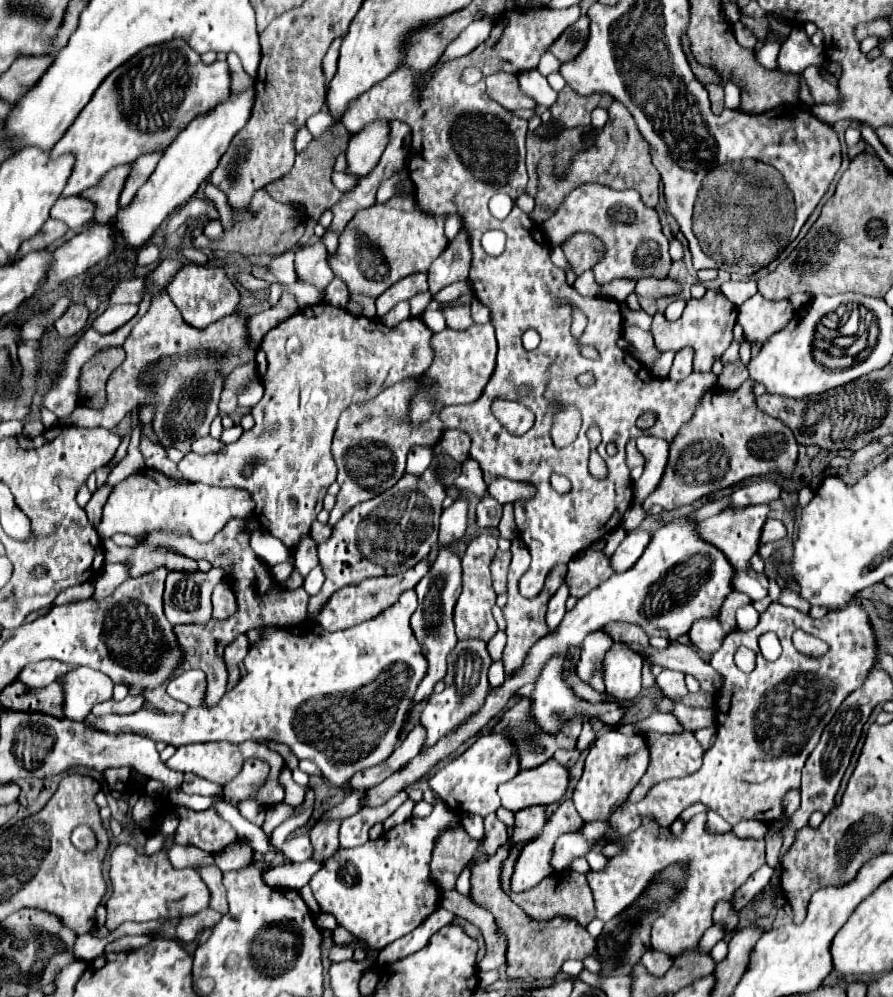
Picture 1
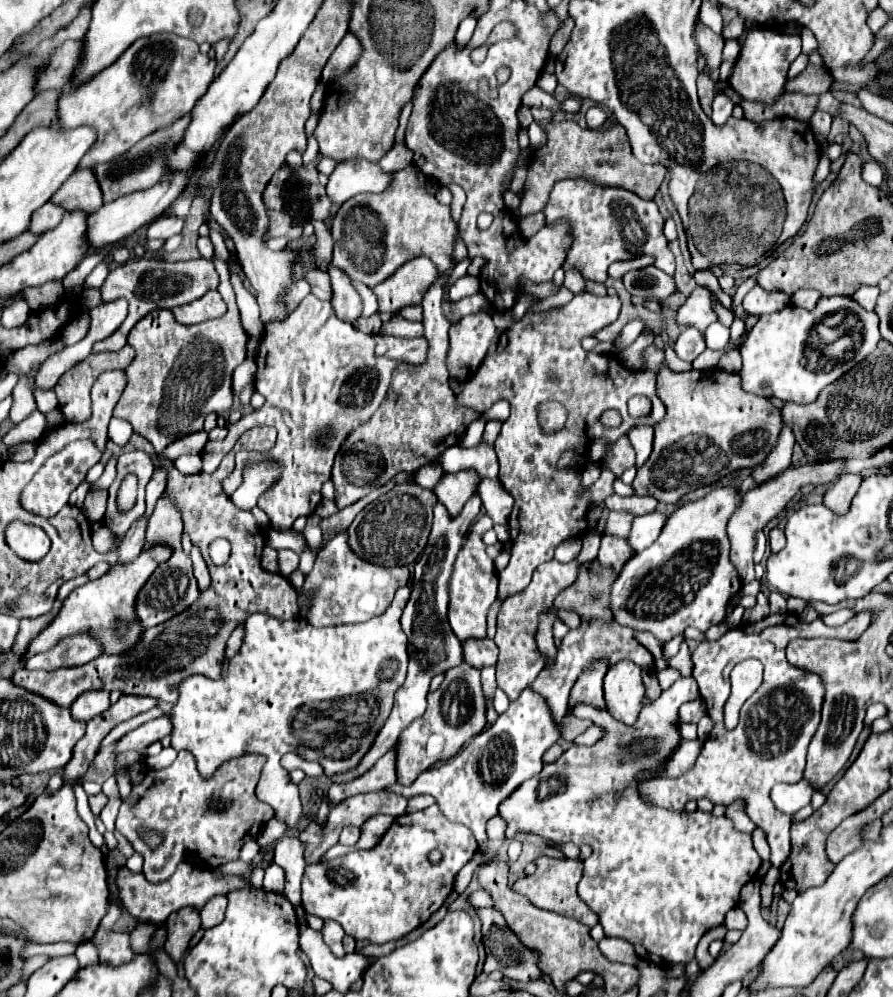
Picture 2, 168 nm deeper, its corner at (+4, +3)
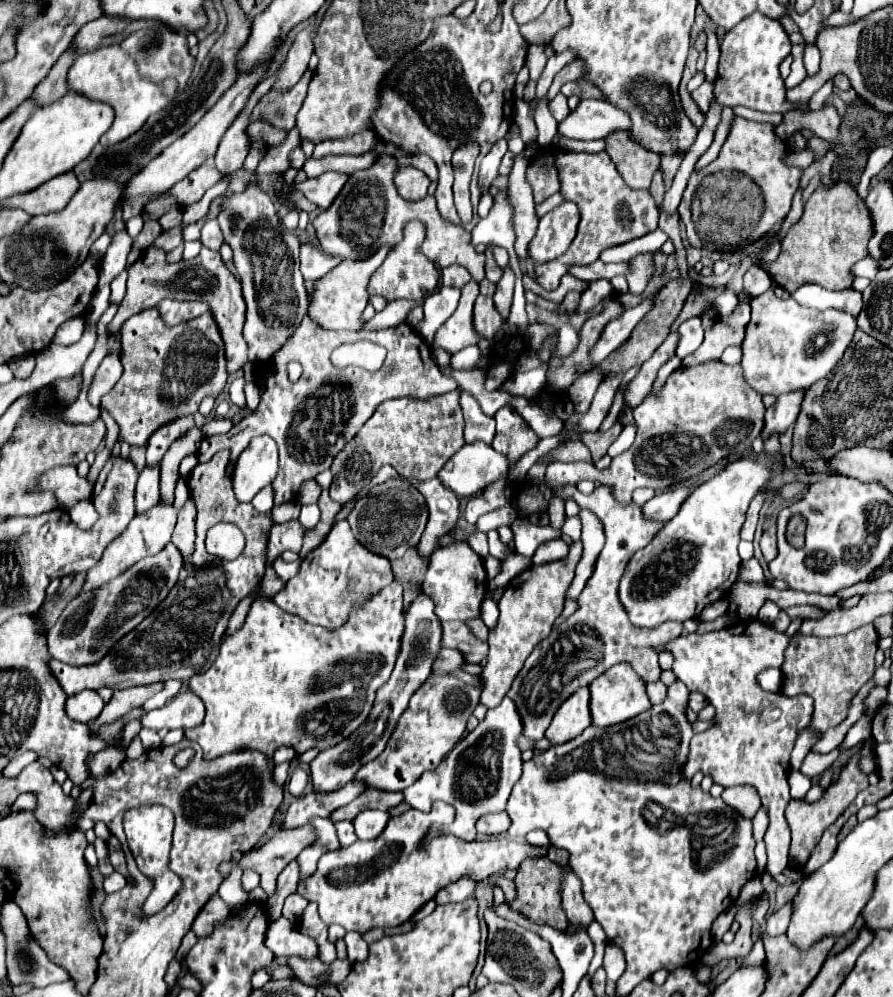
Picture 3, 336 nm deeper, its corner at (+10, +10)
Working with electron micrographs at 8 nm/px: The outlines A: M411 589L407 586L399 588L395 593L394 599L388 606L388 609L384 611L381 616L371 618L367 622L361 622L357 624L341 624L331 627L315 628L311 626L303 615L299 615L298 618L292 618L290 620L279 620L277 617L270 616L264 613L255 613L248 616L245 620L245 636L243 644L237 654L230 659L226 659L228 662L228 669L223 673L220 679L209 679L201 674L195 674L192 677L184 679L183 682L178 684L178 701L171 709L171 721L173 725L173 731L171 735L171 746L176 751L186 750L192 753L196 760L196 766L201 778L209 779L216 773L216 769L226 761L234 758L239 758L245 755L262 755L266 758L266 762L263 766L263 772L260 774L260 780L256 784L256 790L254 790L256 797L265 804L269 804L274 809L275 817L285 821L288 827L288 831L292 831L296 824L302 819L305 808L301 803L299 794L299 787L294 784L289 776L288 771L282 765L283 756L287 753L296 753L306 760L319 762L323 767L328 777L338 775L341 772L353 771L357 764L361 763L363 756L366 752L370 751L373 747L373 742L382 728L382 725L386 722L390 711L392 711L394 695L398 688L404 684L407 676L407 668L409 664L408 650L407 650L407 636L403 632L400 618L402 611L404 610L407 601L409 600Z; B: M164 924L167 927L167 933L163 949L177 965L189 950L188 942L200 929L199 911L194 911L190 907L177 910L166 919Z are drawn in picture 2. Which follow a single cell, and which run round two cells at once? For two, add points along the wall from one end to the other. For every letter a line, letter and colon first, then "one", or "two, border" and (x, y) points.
A: one
B: one

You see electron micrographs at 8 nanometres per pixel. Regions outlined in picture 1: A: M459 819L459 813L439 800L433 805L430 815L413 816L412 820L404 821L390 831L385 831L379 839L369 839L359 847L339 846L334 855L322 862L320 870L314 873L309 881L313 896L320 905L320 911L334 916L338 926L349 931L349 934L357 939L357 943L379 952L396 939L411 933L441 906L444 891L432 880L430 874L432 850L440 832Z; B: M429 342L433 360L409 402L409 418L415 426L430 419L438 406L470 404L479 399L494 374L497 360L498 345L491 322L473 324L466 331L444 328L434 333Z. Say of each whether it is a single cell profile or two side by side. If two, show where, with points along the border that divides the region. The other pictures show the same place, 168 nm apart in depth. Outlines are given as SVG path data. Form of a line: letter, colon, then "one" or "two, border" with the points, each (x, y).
A: one
B: one

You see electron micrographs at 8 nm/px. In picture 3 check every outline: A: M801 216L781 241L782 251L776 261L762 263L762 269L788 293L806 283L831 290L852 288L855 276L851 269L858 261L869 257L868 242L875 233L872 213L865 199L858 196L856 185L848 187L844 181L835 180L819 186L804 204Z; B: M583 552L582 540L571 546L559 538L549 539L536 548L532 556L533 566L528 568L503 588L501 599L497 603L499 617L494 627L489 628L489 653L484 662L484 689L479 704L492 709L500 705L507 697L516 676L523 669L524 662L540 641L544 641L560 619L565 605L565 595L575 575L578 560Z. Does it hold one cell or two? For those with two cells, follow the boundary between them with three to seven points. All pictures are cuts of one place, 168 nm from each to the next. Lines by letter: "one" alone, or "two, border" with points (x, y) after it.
A: one
B: two, border (569, 546), (567, 553), (561, 558), (533, 565)

